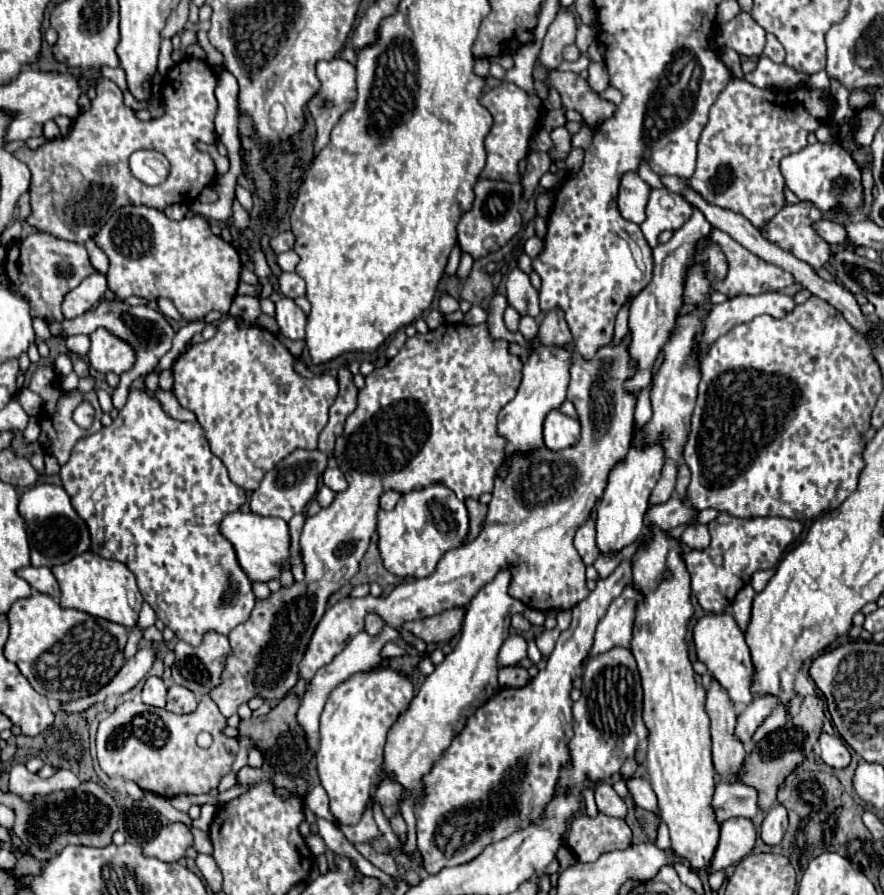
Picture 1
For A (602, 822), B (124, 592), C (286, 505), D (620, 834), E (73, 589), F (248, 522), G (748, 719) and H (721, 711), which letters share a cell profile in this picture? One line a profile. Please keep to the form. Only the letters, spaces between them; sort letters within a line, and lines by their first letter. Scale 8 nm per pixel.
A D
B E
C
F
G
H

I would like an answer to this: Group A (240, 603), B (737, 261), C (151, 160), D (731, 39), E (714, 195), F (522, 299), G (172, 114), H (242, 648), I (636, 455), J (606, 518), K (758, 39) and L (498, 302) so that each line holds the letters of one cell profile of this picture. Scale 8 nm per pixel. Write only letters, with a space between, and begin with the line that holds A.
A
B
C
D K
E
F
G
H
I J
L

